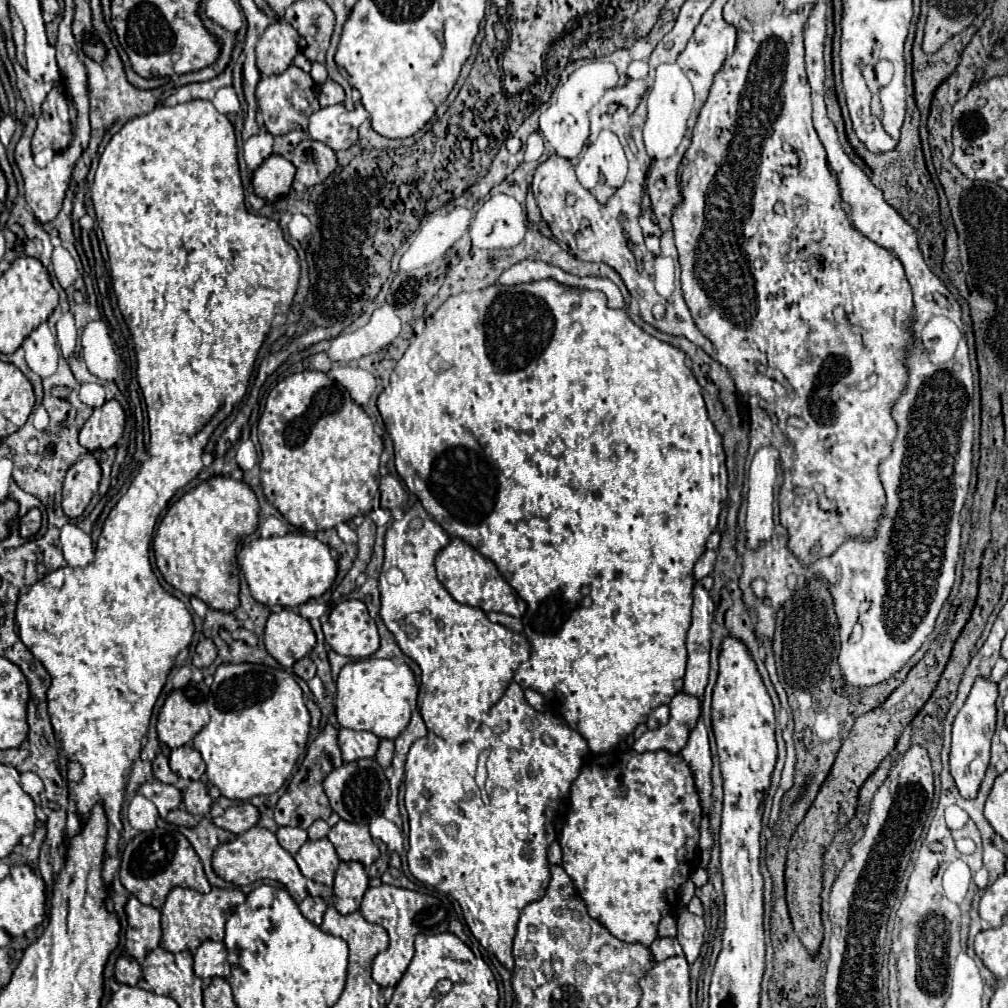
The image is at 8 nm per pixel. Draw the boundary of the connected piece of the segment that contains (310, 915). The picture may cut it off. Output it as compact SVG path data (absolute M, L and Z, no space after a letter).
M305 898L303 902L299 902L299 908L301 908L301 912L303 912L303 916L309 920L309 922L313 922L315 926L319 926L321 924L321 920L323 920L323 914L325 914L325 910L327 910L327 902L325 900L321 900L321 898Z

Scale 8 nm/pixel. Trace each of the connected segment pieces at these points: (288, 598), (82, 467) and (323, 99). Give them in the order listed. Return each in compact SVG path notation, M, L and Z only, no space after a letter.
M302 532L247 542L237 560L251 596L267 606L279 604L283 608L297 608L307 600L325 594L337 576L337 562L333 560L329 546L319 542L315 536Z
M93 456L75 462L67 470L63 482L63 512L69 518L77 518L85 512L93 494L97 492L99 480L101 480L101 468Z
M327 80L327 82L321 86L319 104L321 104L323 108L327 108L327 106L335 106L335 104L341 104L341 102L343 102L343 98L345 98L343 88L341 88L337 82Z

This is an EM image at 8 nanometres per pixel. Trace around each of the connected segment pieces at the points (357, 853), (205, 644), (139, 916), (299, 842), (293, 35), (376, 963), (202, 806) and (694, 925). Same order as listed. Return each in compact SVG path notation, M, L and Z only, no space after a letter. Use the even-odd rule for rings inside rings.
M339 820L331 828L327 838L335 846L337 856L345 862L355 860L355 862L361 862L363 866L371 866L371 862L379 856L379 848L373 842L367 824L351 824L351 822Z
M201 640L197 644L197 650L195 650L195 656L193 656L193 666L195 668L205 668L205 666L211 666L213 660L217 656L217 648L211 640Z
M135 896L129 898L127 906L127 932L125 932L125 950L139 964L143 964L145 956L155 950L161 942L161 912L153 906L141 904Z
M279 828L275 836L289 854L297 854L297 850L307 842L307 832L303 828Z
M271 24L257 42L257 68L261 76L285 72L299 52L299 34L289 24Z
M385 884L379 888L369 888L365 892L359 912L367 922L383 926L391 938L389 948L385 952L377 954L377 958L373 960L373 980L381 988L395 986L401 980L401 976L405 974L405 970L413 958L413 940L417 934L441 934L449 926L447 912L437 898L433 898L429 894L405 890L405 888L385 886Z
M191 782L185 790L183 790L183 804L187 808L187 812L191 814L199 814L205 816L211 808L211 798L207 792L207 786L203 782Z
M685 908L677 912L677 940L689 964L693 964L699 956L699 950L703 946L703 932L705 924L701 916L695 916Z

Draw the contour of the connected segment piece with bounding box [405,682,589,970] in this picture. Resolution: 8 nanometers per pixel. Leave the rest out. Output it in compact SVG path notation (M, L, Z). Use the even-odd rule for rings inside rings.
M511 682L509 688L505 690L505 694L501 696L501 700L491 708L491 712L485 716L479 732L477 732L477 742L467 742L461 746L451 746L447 744L443 738L429 734L425 738L419 738L413 742L409 754L407 754L407 762L405 762L405 808L409 814L409 870L411 874L423 882L429 884L445 894L451 894L461 906L464 921L468 926L471 934L481 942L481 946L495 954L495 958L507 968L513 970L513 956L511 956L511 944L513 944L513 936L517 932L517 922L521 916L521 910L529 904L539 900L545 894L545 888L551 880L551 870L549 870L549 862L547 862L547 848L551 846L551 842L557 840L563 824L565 824L565 816L567 816L567 808L569 808L569 788L571 782L575 780L575 776L581 770L581 764L585 760L585 756L589 754L587 742L583 740L583 736L579 736L579 732L575 732L573 728L567 728L565 720L561 716L555 716L551 712L537 712L535 708L531 708L523 696L523 688L517 682ZM551 736L551 742L545 742L545 738ZM485 744L491 750L489 762L487 762L487 802L481 796L479 786L475 784L475 770L477 770L477 758L479 754L485 750Z

